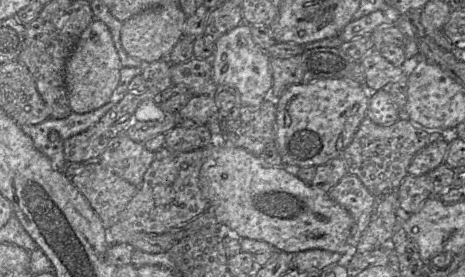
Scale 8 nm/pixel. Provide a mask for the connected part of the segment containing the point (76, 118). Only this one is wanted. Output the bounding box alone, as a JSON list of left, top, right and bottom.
[21,102,114,173]

